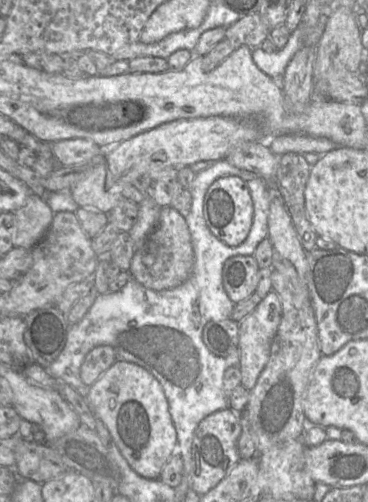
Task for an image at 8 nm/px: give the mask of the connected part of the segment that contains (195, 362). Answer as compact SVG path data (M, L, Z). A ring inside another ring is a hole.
M225 159L214 162L207 169L196 173L192 184L191 210L185 217L188 225L195 255L194 266L189 278L181 285L155 291L146 288L134 278L117 292L99 294L85 316L76 324L70 325L65 346L58 357L46 367L46 371L55 379L61 379L74 389L79 389L83 383L80 368L87 350L96 346L109 345L113 347L117 360L133 362L148 370L161 384L167 398L169 411L177 432L178 452L180 453L186 472L191 472L191 447L193 434L202 419L206 416L229 407L229 397L224 393L223 376L227 368L238 366L240 361L239 349L226 357L214 355L204 344L202 331L209 321L230 319L235 303L228 297L222 281L223 265L233 256L252 256L258 244L268 236L268 215L271 201L271 186L253 172L238 169ZM225 176L238 176L247 182L253 202L253 222L245 241L236 247L230 247L216 238L209 230L203 216L203 202L208 188L215 180Z

